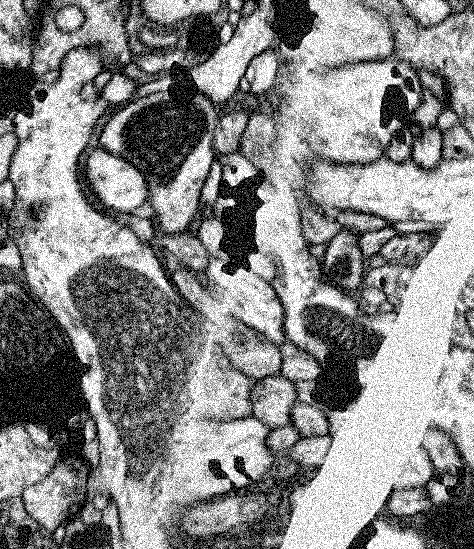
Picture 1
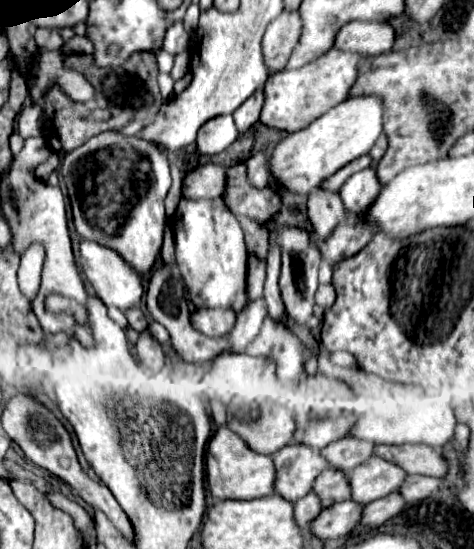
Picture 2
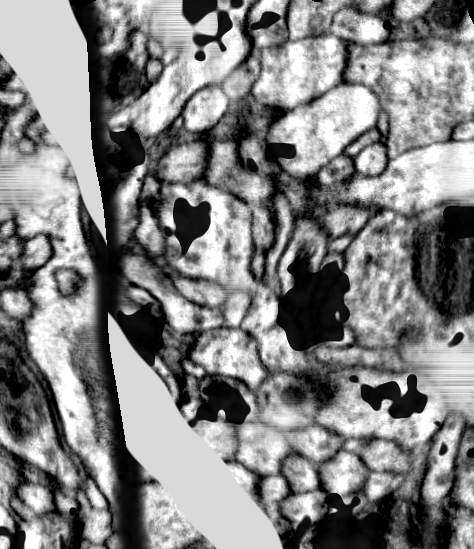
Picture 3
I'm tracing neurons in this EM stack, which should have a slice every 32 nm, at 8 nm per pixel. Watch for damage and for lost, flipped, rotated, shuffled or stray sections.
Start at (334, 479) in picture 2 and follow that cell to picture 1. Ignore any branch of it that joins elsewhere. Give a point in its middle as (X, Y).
(310, 421)

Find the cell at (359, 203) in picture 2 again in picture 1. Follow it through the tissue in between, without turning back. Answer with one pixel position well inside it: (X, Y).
(427, 154)

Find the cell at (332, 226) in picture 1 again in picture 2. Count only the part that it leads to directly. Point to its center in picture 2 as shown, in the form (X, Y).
(257, 237)

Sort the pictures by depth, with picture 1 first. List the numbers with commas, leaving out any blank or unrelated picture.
1, 3, 2

